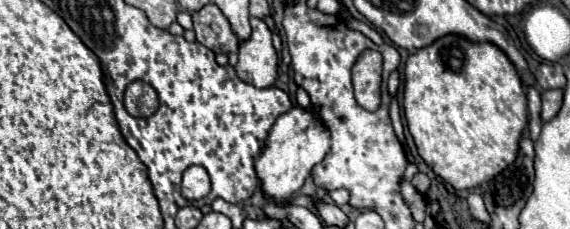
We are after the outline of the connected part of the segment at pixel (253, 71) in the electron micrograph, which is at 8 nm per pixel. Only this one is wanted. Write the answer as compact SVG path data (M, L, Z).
M250 17L250 25L250 39L240 43L236 73L242 81L250 85L272 87L278 67L276 49L272 47L272 33L268 25L258 17Z

